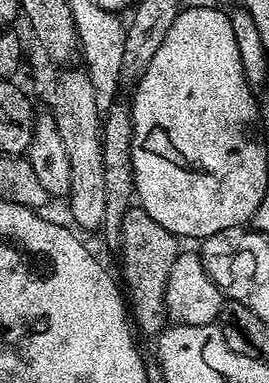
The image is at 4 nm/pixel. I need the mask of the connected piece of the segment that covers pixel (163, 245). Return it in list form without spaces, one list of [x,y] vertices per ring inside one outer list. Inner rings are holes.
[[[133,206],[121,222],[119,242],[123,252],[121,284],[130,315],[133,320],[161,320],[161,316],[167,316],[165,282],[169,282],[169,270],[173,270],[173,262],[181,251],[180,241],[161,222],[153,222],[145,209]]]

